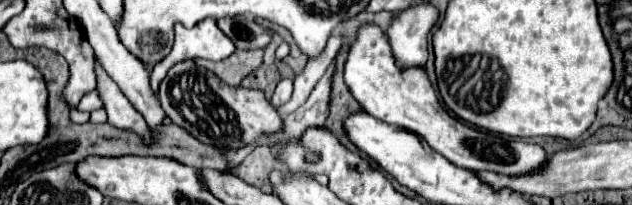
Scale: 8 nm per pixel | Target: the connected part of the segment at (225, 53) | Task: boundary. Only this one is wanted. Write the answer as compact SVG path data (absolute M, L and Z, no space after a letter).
M206 19L202 23L196 23L192 29L186 29L182 25L176 27L176 41L172 51L166 55L166 59L158 61L152 67L150 73L150 87L154 97L158 97L158 87L166 75L166 71L184 59L210 59L210 61L222 61L228 59L236 51L234 43L222 35L214 19Z

